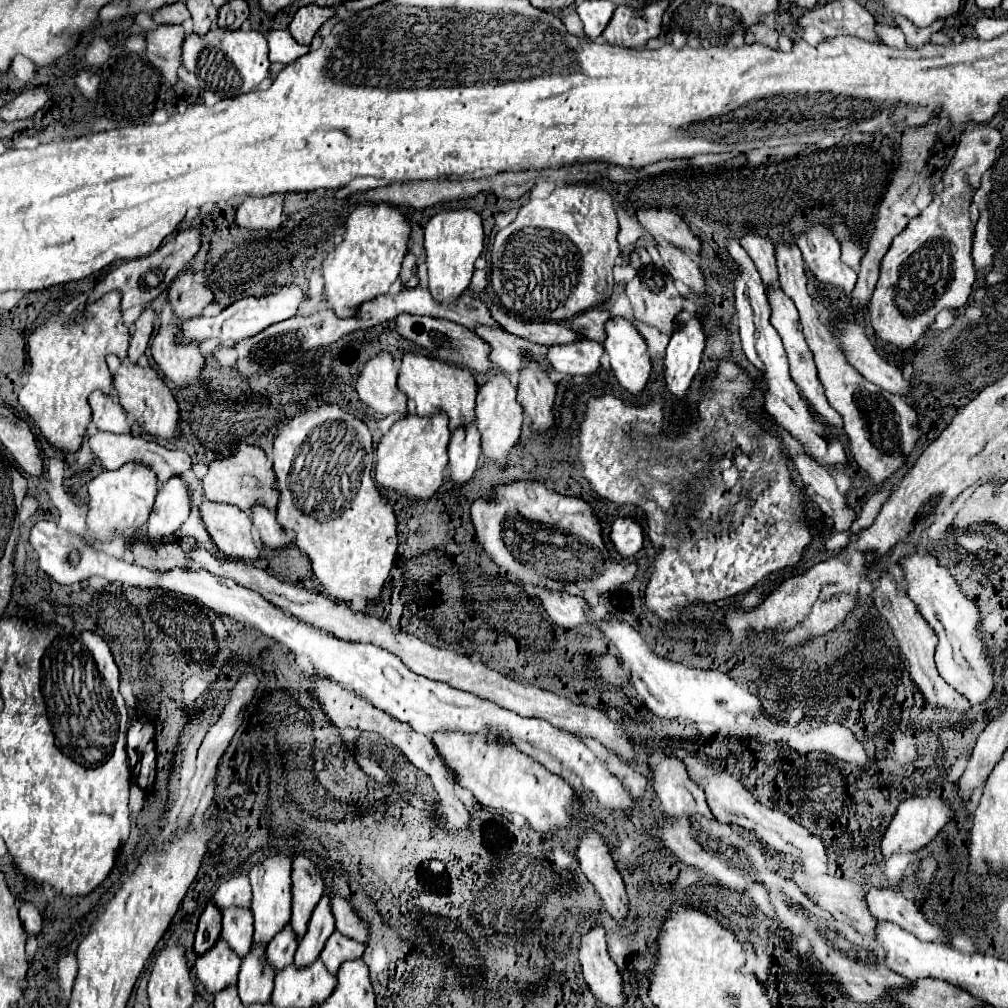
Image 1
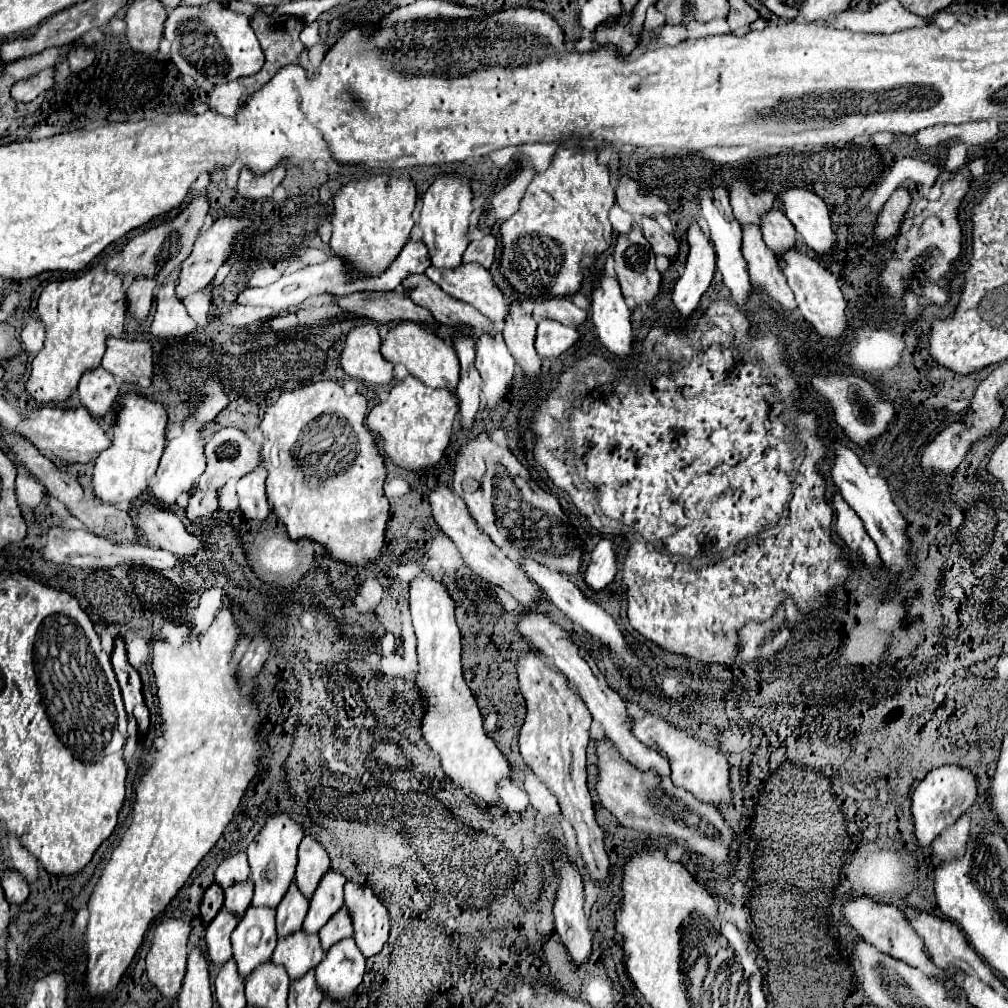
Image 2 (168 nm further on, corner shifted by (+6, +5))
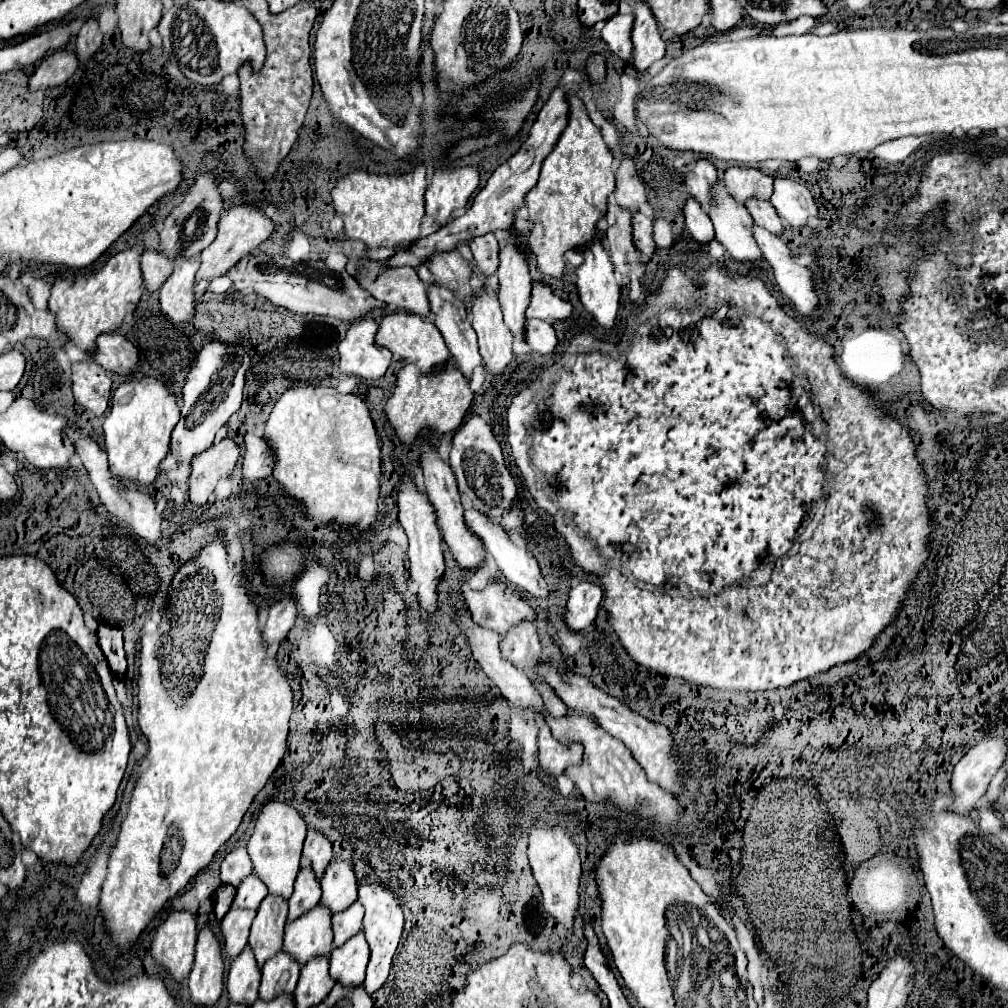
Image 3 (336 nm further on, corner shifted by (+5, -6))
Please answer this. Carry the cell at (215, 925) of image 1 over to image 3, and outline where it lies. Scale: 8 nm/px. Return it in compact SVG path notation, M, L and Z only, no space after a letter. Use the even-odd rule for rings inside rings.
M223 884L217 892L215 892L215 920L221 922L221 918L227 914L227 910L233 904L233 896L235 896L235 886L231 884Z

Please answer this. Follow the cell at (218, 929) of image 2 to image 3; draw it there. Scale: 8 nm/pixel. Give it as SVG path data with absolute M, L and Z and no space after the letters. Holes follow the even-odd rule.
M231 908L225 918L221 920L221 930L225 938L225 952L229 958L235 958L241 954L241 950L247 946L249 928L255 918L257 910L243 910L243 908Z

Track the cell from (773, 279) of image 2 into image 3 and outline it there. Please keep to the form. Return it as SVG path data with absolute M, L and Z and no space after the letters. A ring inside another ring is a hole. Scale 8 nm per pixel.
M721 174L717 178L717 188L713 188L713 204L709 204L707 214L713 220L715 238L735 260L747 262L761 258L761 250L751 234L753 218L745 206L739 206L733 196L729 196Z

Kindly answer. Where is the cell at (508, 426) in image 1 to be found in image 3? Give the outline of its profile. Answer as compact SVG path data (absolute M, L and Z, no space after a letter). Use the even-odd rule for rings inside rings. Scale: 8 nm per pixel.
M483 286L483 290L475 296L471 324L479 336L479 350L483 356L485 370L491 374L503 372L513 358L511 356L513 334L503 322L497 290Z

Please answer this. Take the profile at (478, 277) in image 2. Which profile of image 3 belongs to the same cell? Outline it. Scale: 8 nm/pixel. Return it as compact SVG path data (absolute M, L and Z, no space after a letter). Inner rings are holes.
M433 252L421 268L417 268L419 278L425 284L441 284L455 294L469 296L473 288L469 286L469 276L473 274L473 266L457 252Z

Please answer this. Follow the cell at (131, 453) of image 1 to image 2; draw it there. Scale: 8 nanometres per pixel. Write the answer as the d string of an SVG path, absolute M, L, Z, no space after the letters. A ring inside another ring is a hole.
M40 407L32 417L22 419L16 431L30 439L40 451L50 451L58 459L68 463L90 463L104 449L108 449L108 445L112 445L112 437L102 431L102 427L88 415L84 407L74 411L62 411L58 407Z

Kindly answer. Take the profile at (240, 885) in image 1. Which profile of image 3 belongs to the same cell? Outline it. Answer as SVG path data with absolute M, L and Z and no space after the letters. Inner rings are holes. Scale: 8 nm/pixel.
M235 848L231 850L225 860L221 862L221 882L223 884L231 884L231 886L239 886L239 882L249 876L253 872L251 868L251 860L245 848Z

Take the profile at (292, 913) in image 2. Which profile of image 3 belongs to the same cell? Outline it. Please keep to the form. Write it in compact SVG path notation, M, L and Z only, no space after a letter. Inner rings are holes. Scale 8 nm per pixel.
M309 862L301 864L301 870L295 880L295 892L289 898L289 922L309 912L321 900L321 886Z

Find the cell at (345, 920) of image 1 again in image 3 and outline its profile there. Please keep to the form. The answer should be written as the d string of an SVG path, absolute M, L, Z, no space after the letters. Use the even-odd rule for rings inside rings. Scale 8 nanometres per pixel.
M371 882L371 884L361 884L359 886L359 902L365 906L365 918L363 918L363 928L365 928L365 936L371 948L371 960L367 966L367 978L365 978L365 990L367 992L377 992L389 976L391 970L391 960L395 956L399 938L403 934L403 910L401 904L397 900L397 896L393 894L391 888L387 888L381 882Z

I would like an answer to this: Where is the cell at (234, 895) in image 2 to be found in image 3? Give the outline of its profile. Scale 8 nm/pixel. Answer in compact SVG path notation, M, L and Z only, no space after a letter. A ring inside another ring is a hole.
M249 874L245 880L241 880L241 884L237 886L237 894L233 904L237 904L239 908L249 908L249 910L257 910L261 900L267 896L267 888L265 884L261 884L261 880L257 880L257 876Z

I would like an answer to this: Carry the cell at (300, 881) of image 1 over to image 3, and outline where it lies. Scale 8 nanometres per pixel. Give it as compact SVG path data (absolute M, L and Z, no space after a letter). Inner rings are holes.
M313 828L307 830L303 858L313 864L313 870L317 874L317 878L321 878L325 868L327 868L327 864L333 858L333 846L331 846L331 842L327 840L327 836L323 832L313 830Z

